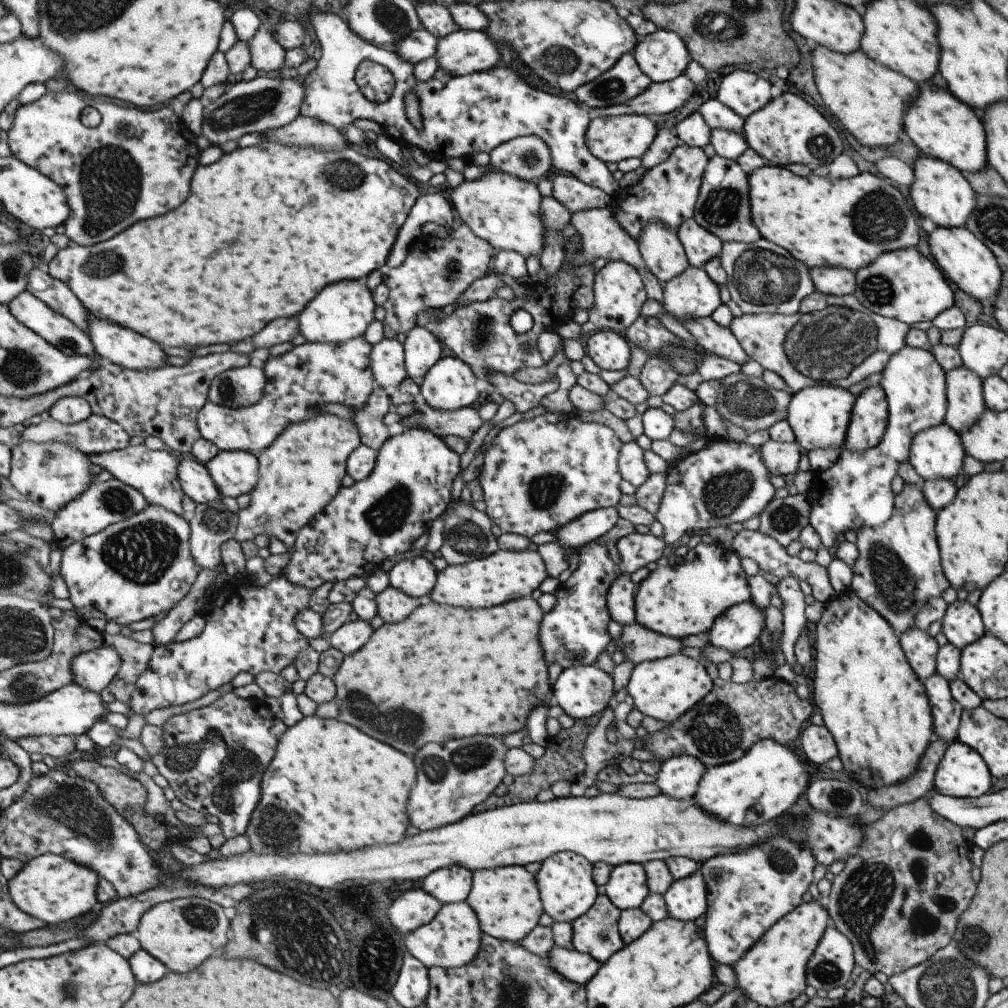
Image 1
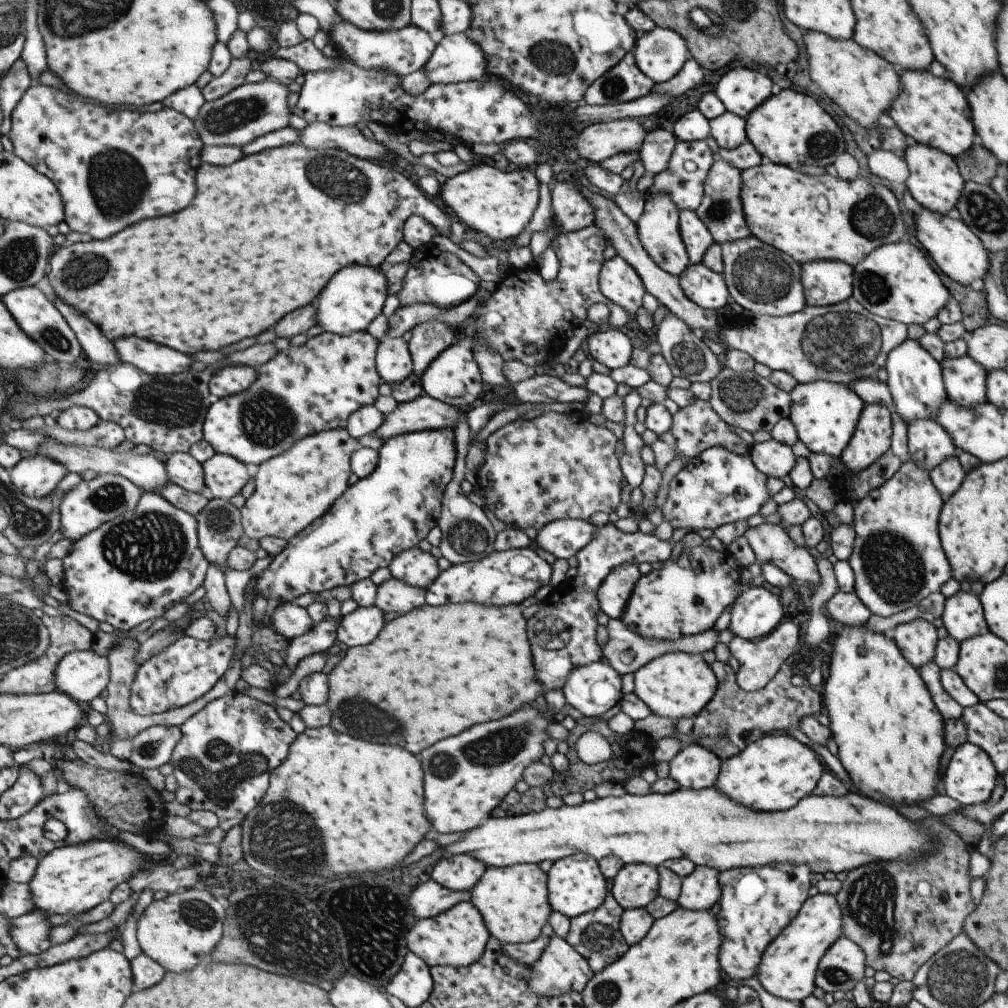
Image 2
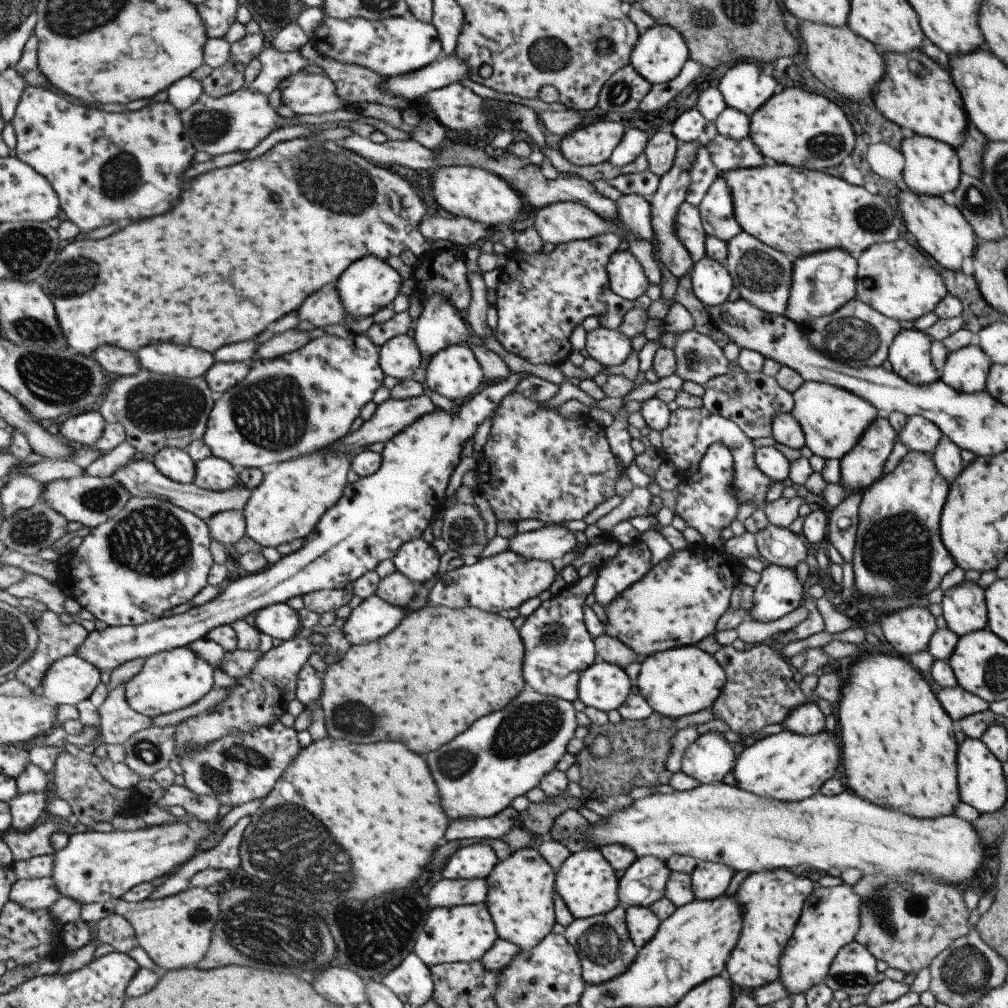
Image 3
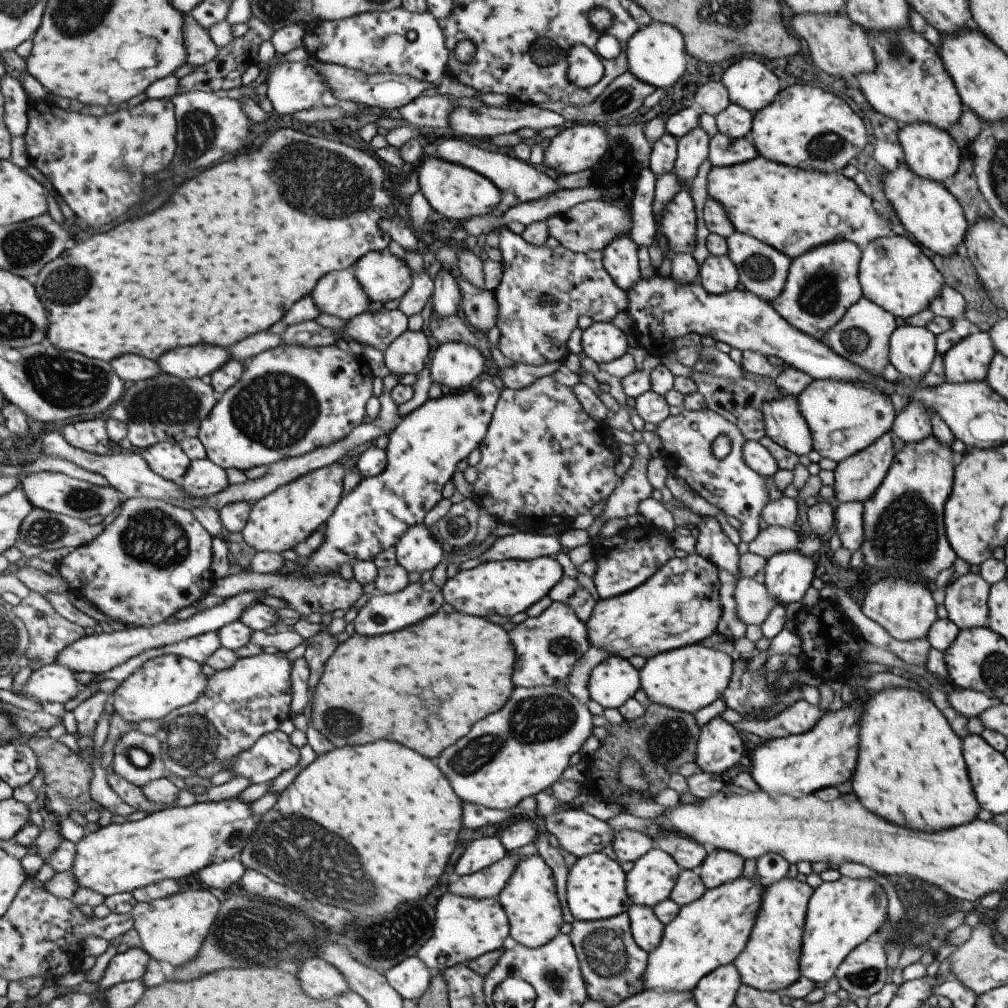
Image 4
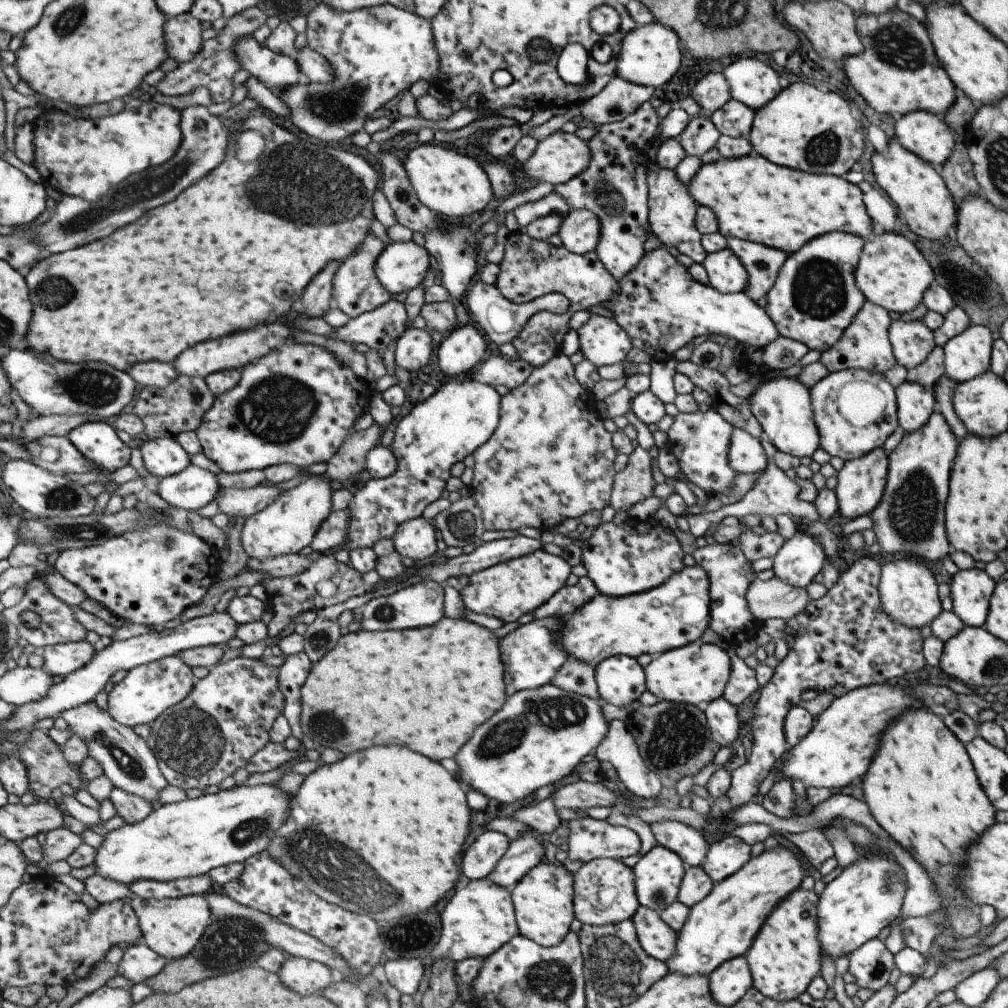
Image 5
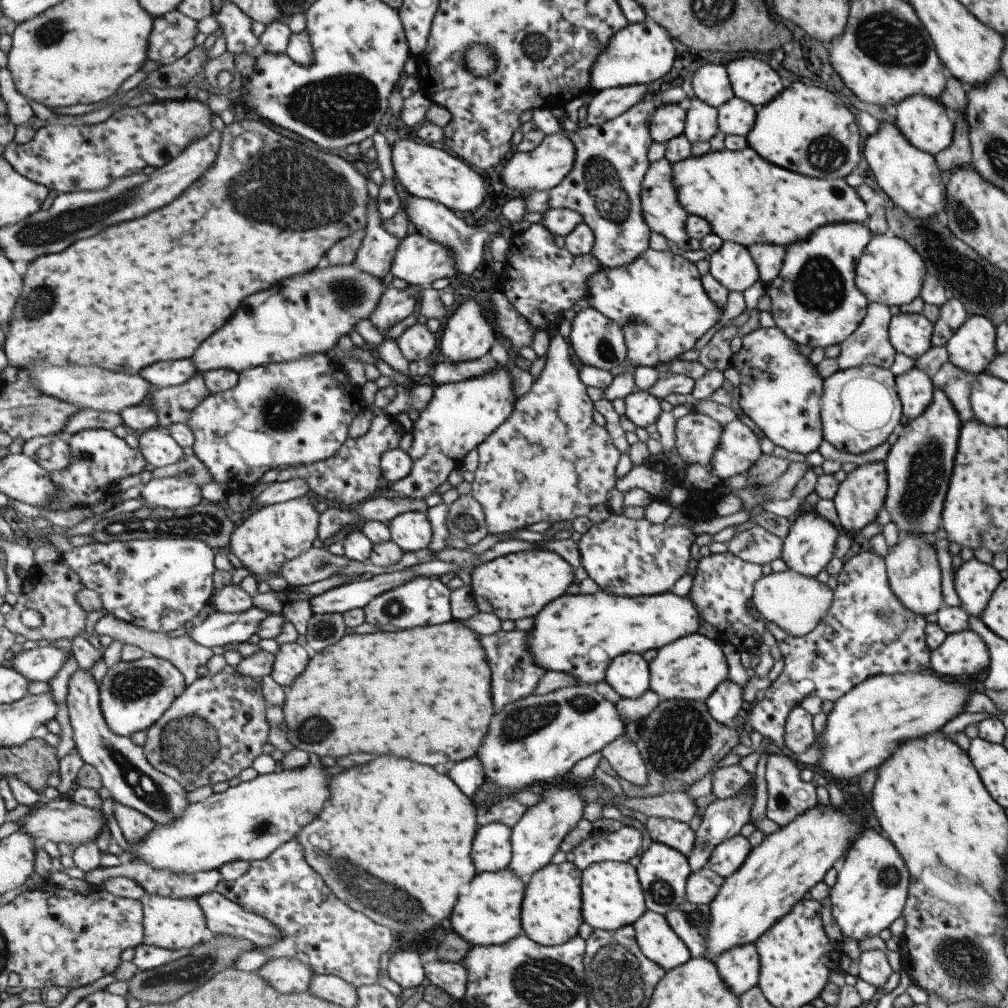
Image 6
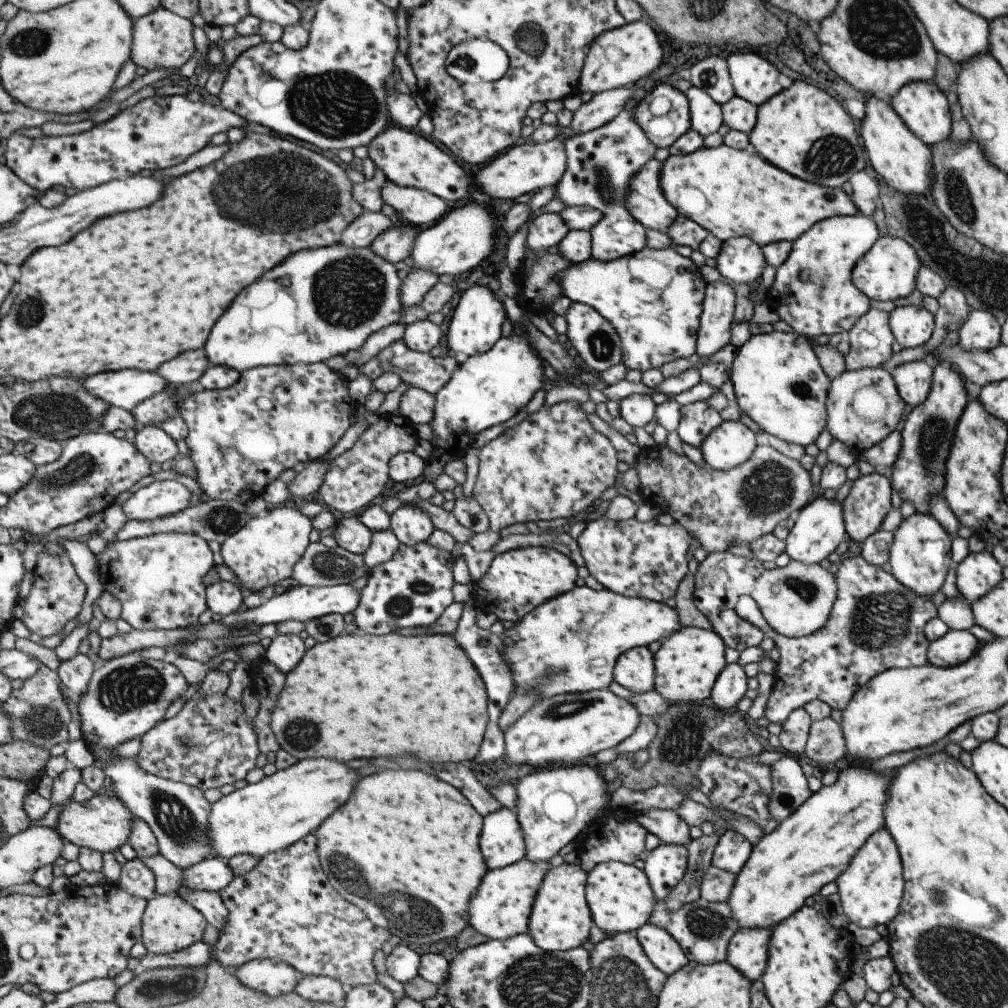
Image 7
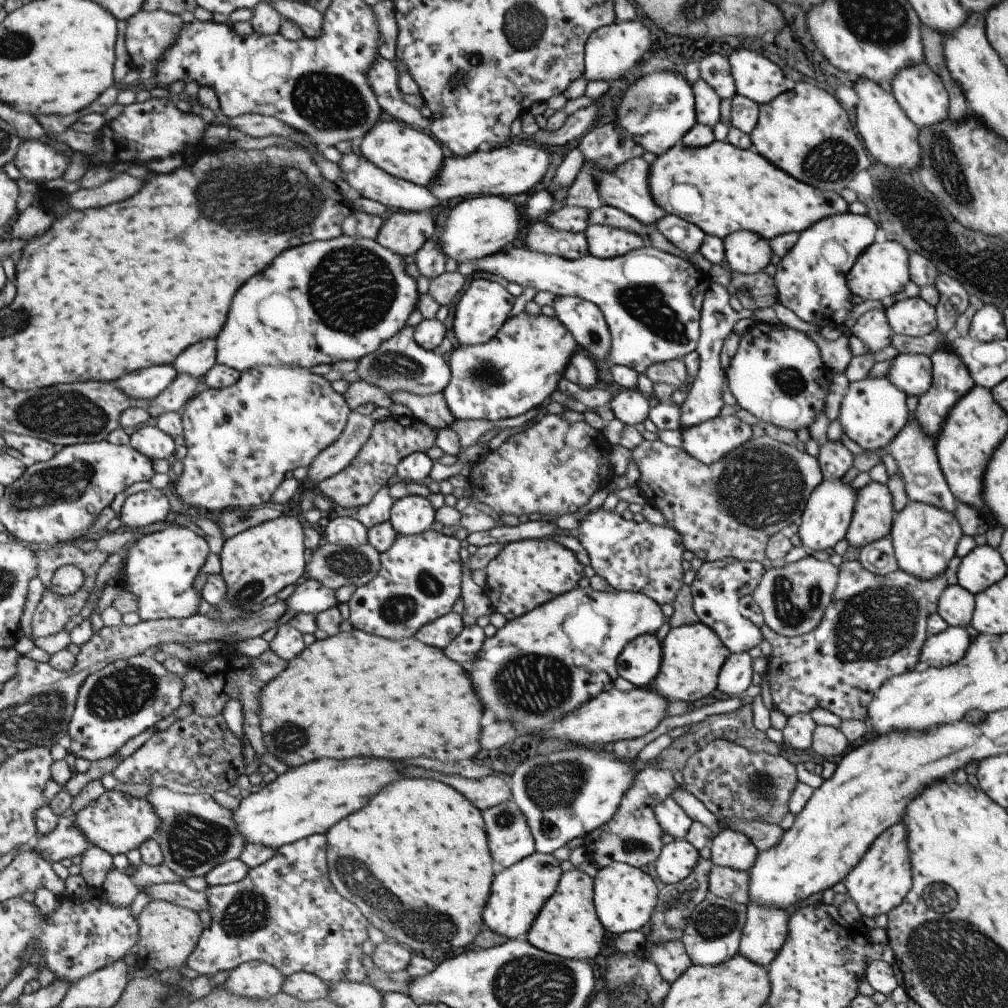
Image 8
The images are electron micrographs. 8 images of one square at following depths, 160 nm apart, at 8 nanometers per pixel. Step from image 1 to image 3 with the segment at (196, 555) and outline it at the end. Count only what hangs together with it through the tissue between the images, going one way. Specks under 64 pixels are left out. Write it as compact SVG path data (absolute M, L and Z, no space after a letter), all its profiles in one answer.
M232 509L215 514L209 521L211 538L221 542L232 551L237 542L247 535L247 526L243 510Z

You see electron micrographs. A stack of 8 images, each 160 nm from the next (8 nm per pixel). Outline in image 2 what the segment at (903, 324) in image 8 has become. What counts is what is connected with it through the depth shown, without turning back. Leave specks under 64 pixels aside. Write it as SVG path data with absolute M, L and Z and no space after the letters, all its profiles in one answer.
M906 339L899 346L895 346L887 354L884 368L887 374L885 384L891 396L891 404L893 404L892 412L905 422L905 426L909 426L911 422L925 420L925 418L932 419L935 410L939 410L943 400L947 400L940 364L931 358L916 340Z

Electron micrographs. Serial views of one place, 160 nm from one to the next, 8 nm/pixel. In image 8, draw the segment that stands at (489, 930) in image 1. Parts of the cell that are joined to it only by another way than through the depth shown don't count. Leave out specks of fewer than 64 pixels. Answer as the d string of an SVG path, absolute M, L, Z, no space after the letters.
M572 869L562 872L555 894L542 906L533 924L526 932L526 941L536 949L566 959L580 961L591 960L601 952L605 952L603 940L604 928L597 918L592 901L592 878L580 870Z

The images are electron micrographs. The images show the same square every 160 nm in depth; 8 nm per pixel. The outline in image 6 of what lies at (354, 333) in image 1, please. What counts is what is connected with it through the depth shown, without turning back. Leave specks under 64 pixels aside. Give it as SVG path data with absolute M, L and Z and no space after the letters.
M417 231L401 241L391 273L409 285L425 289L439 278L458 280L456 252Z

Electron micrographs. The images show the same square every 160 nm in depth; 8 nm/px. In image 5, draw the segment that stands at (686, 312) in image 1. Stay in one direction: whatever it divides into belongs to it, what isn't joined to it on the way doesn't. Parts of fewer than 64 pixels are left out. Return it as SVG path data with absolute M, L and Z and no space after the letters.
M724 249L706 253L702 262L708 284L720 293L741 292L747 284L747 271L742 262L729 250Z

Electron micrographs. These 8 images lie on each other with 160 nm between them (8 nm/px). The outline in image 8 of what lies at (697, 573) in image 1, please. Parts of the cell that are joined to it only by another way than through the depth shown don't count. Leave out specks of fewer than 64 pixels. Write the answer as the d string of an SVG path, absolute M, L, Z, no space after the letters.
M575 587L521 617L507 621L492 637L486 638L476 661L467 666L467 672L485 714L491 710L495 721L513 721L519 736L523 732L542 731L548 724L611 689L618 676L616 662L623 647L643 633L654 634L663 624L663 617L659 605L644 594Z

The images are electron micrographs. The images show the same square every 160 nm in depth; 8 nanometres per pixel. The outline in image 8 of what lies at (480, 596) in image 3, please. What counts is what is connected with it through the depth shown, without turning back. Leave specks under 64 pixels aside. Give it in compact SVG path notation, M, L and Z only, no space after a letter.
M549 537L503 545L499 556L489 563L486 570L485 592L492 600L495 612L501 613L507 621L519 618L552 598L569 592L577 587L577 580L581 578L581 563L573 552Z

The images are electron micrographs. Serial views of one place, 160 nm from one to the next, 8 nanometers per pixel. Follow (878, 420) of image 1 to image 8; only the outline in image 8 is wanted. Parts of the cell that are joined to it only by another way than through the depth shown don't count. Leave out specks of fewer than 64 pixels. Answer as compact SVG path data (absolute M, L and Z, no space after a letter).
M875 481L856 490L855 504L845 540L849 546L865 546L890 533L894 510L892 496L884 484Z

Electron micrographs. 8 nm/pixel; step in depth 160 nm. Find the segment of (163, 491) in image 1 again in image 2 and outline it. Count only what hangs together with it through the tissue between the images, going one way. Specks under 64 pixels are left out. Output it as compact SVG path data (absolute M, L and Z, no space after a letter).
M47 442L47 444L43 444L43 446L39 446L37 453L43 454L43 456L49 456L49 458L55 458L55 462L65 464L70 472L79 474L85 472L85 470L92 470L99 475L117 474L125 476L135 486L140 486L144 493L157 494L171 482L166 462L161 462L153 454L138 455L129 451L113 452L113 450L98 447L65 446L65 444L59 444L59 442Z

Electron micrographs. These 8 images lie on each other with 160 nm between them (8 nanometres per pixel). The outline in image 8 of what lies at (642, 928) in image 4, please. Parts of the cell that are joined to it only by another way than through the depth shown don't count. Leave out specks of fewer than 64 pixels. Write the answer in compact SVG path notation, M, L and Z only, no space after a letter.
M679 940L665 941L655 946L645 944L645 950L648 959L657 967L660 977L668 983L672 983L692 965L683 943Z

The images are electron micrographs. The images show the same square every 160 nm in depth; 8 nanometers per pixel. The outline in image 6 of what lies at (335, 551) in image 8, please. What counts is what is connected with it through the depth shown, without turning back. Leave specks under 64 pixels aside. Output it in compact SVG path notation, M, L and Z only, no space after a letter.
M311 547L307 552L282 566L279 575L285 578L290 586L315 584L319 580L341 575L351 564L350 558L344 554L331 554L327 548Z

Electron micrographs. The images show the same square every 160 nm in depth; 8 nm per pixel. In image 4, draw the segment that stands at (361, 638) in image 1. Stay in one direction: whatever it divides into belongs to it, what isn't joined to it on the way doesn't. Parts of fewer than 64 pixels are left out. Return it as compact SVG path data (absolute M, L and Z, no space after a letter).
M428 581L426 584L423 582L411 583L407 586L403 592L397 592L397 594L374 594L369 599L362 609L359 610L356 618L354 619L355 631L361 636L377 636L377 634L387 634L387 632L397 632L397 630L403 630L407 626L414 626L417 622L437 614L439 610L442 610L444 598L442 596L442 588L435 586L435 582Z

